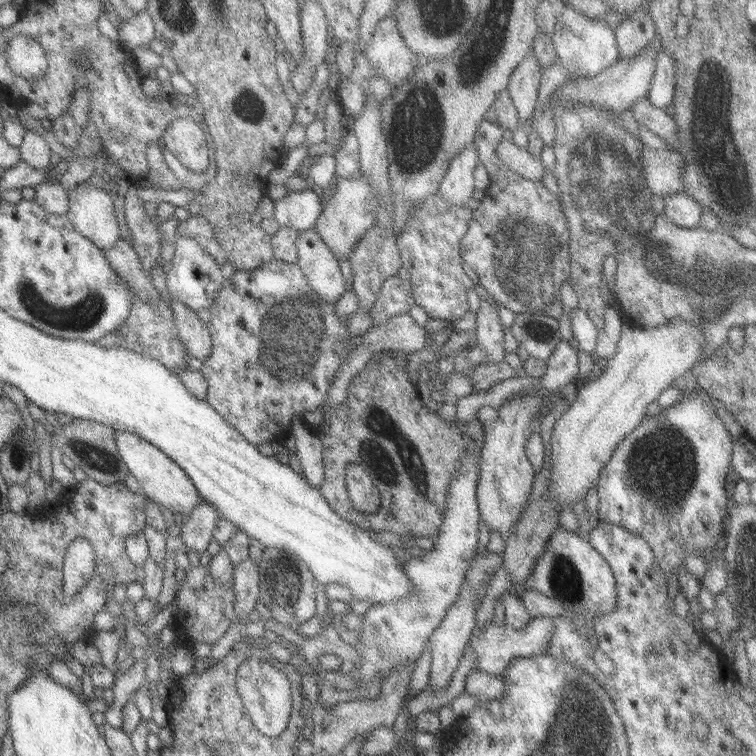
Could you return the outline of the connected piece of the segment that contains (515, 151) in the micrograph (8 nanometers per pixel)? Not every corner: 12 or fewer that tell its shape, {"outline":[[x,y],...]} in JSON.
{"outline":[[505,139],[498,160],[511,172],[541,181],[540,157]]}

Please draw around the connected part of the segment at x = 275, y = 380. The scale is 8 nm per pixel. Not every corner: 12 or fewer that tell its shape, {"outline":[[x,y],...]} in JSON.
{"outline":[[295,262],[225,279],[205,401],[252,445],[354,349]]}

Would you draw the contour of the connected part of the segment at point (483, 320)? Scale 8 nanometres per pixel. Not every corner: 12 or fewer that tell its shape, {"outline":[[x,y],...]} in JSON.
{"outline":[[480,300],[476,342],[487,362],[502,362],[504,331],[496,308]]}

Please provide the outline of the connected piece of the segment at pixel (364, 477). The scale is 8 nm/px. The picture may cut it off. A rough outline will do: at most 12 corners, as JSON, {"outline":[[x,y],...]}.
{"outline":[[359,464],[344,469],[353,507],[375,513],[381,492]]}

